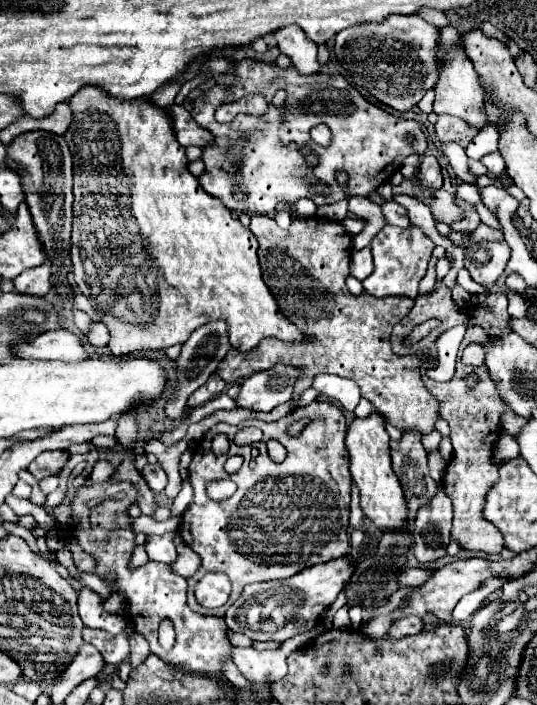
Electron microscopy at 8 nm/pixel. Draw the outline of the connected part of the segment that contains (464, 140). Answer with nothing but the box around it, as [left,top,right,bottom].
[435,115,477,147]

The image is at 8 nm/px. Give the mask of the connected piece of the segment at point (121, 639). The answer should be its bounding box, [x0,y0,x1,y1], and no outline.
[81,623,133,665]

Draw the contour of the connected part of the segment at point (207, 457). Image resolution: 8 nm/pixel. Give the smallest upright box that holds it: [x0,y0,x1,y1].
[177,401,351,617]

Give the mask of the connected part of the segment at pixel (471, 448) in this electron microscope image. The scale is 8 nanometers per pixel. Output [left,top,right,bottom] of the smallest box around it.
[421,361,505,555]

